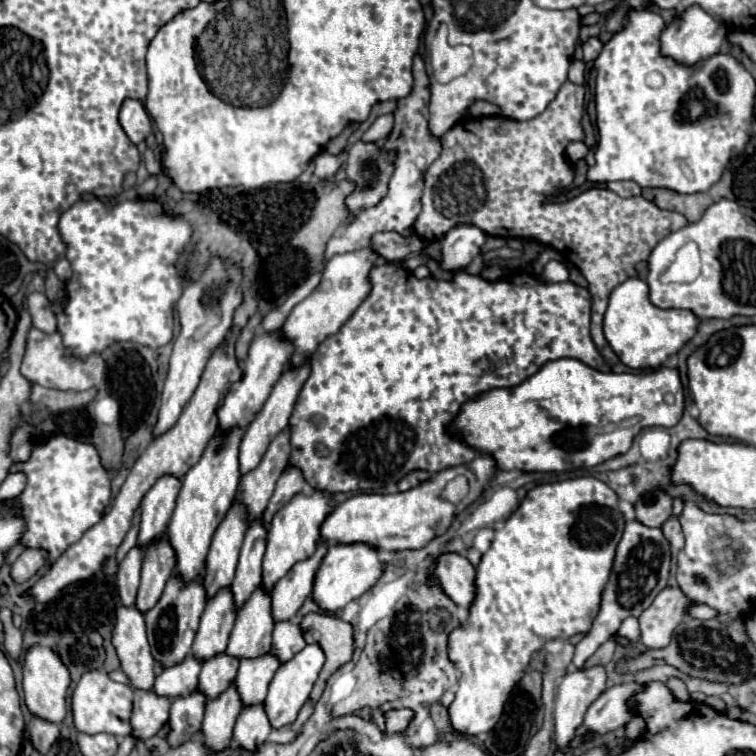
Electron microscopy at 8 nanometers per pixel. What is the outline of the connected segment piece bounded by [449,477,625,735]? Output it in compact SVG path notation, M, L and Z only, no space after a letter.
M577 477L533 487L503 527L495 531L495 541L477 567L477 597L469 609L469 619L449 635L449 659L461 671L459 689L449 705L449 721L457 735L479 735L495 727L531 655L549 639L569 639L591 629L623 525L615 491L595 477Z

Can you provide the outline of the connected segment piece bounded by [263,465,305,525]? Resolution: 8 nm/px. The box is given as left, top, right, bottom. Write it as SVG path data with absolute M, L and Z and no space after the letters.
M289 465L289 467L283 471L283 475L279 477L277 487L275 487L275 493L273 493L269 505L267 505L265 513L263 513L265 525L271 523L275 511L279 511L293 495L297 495L297 493L303 489L303 485L305 485L305 477L303 477L303 473L299 471L299 467Z

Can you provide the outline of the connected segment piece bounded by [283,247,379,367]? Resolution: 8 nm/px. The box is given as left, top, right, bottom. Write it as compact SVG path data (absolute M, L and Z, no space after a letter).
M363 247L359 251L335 255L333 259L329 259L329 263L325 265L321 283L313 289L313 293L305 301L301 301L299 305L293 307L289 319L283 325L283 333L287 335L287 339L291 339L295 343L295 355L291 357L289 365L299 367L309 355L315 353L319 343L325 341L325 337L337 333L339 327L359 307L359 303L363 303L363 299L371 293L369 271L377 259L379 259L379 255L375 251L371 251L371 247Z

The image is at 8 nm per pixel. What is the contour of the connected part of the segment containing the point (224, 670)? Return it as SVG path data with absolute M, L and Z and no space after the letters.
M227 653L213 655L211 659L203 661L203 669L201 669L201 675L199 675L199 689L209 699L217 697L235 679L237 667L239 667L239 659L235 659Z

